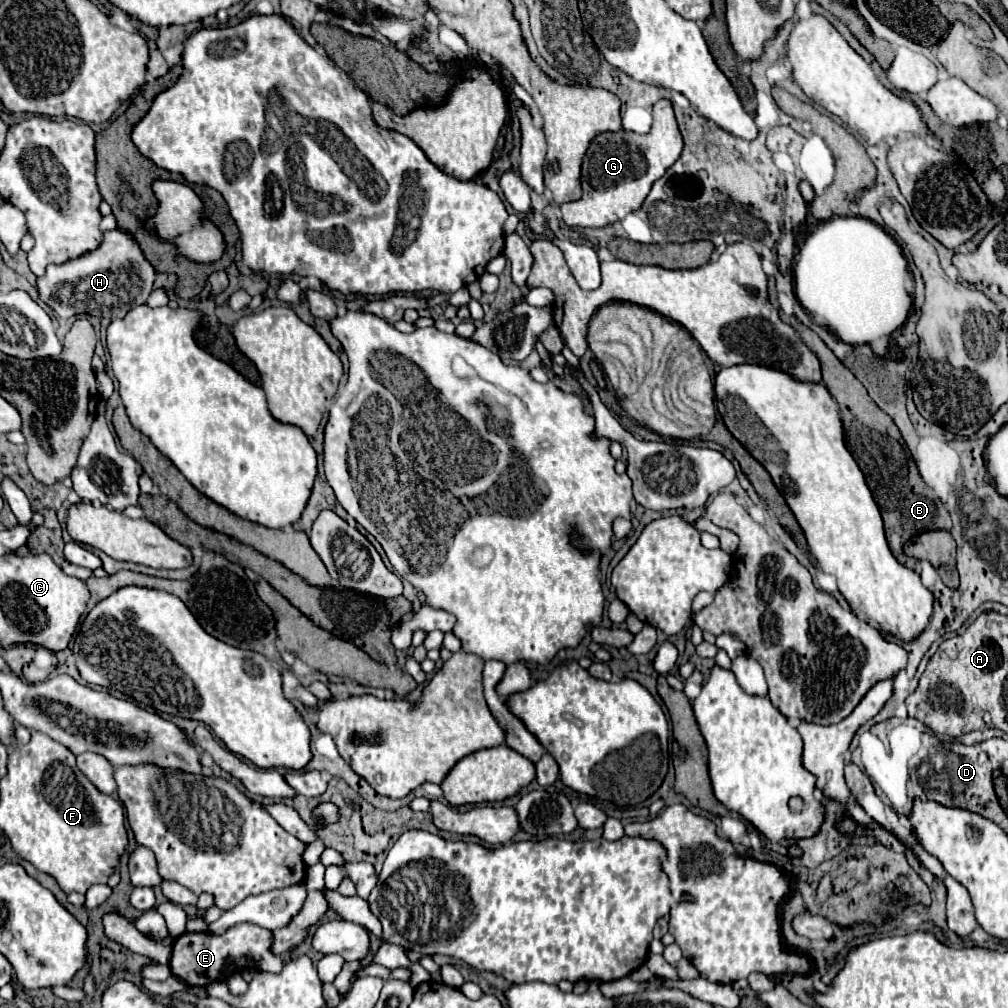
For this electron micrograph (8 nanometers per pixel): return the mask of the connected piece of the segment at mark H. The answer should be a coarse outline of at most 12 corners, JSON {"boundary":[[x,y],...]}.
{"boundary":[[132,235],[48,265],[38,297],[64,319],[122,319],[154,267]]}

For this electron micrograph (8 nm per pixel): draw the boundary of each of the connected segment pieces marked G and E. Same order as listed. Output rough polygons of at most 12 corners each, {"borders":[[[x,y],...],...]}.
{"borders":[[[668,99],[648,135],[602,133],[582,163],[568,227],[606,227],[638,211],[682,155]],[[240,923],[224,935],[184,933],[170,969],[206,987],[248,955],[278,973],[272,933]]]}

